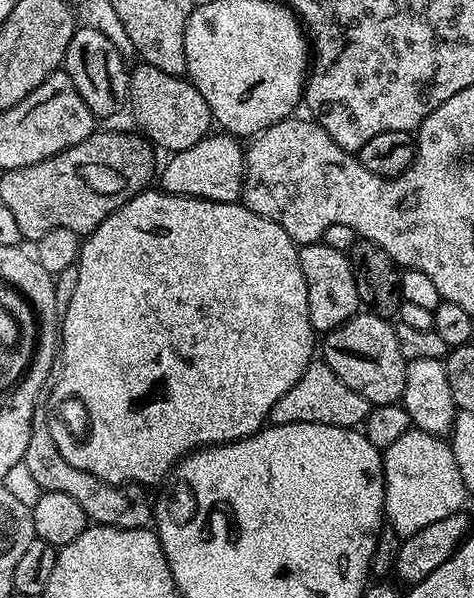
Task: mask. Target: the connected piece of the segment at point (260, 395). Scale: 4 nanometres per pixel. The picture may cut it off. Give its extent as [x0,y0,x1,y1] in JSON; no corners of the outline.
[51,189,317,485]

